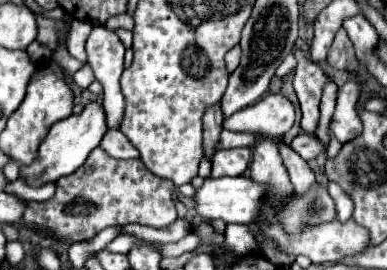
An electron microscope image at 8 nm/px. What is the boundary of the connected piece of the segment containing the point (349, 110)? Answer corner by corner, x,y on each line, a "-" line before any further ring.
357,78
347,80
337,94
337,104
335,104
335,114
331,120
331,132
333,136
343,144
353,140
355,136
361,134
361,120
355,112
355,104
359,100
363,84

